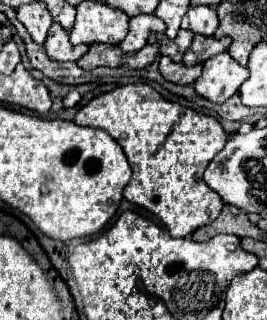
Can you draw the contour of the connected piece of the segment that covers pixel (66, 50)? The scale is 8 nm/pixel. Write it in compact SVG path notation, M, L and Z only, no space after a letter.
M55 22L55 24L49 28L49 36L47 36L43 48L45 48L45 52L47 52L47 56L49 56L51 60L57 60L57 62L69 62L69 60L71 60L71 62L77 62L77 60L87 52L89 46L85 46L85 44L73 46L73 44L69 42L69 32L63 30L61 24Z

